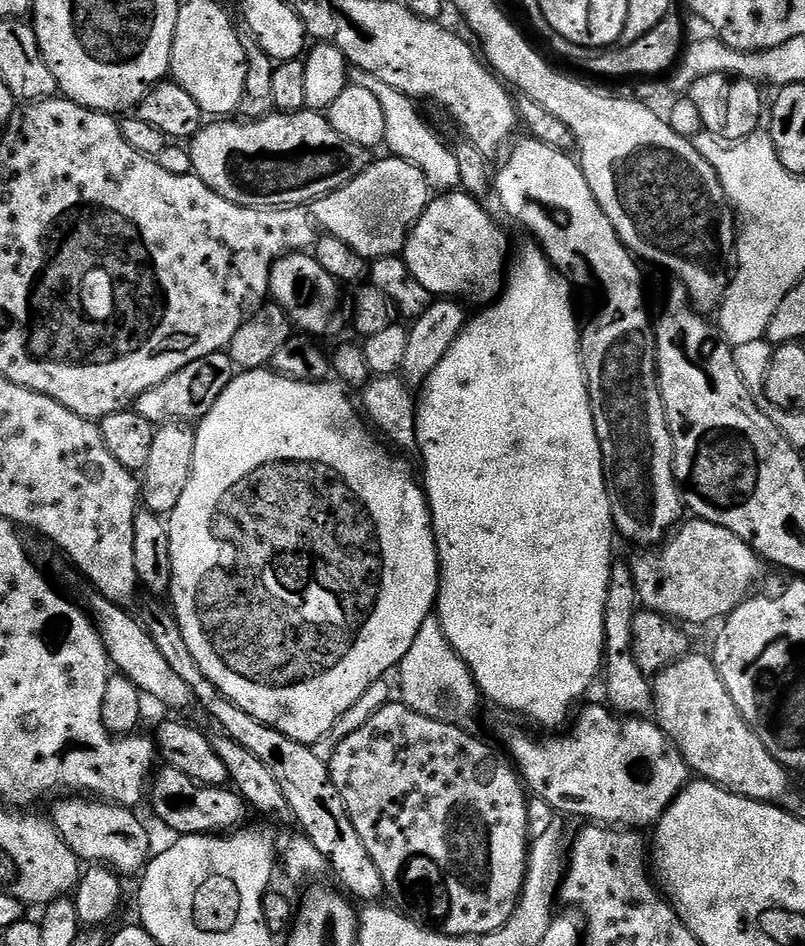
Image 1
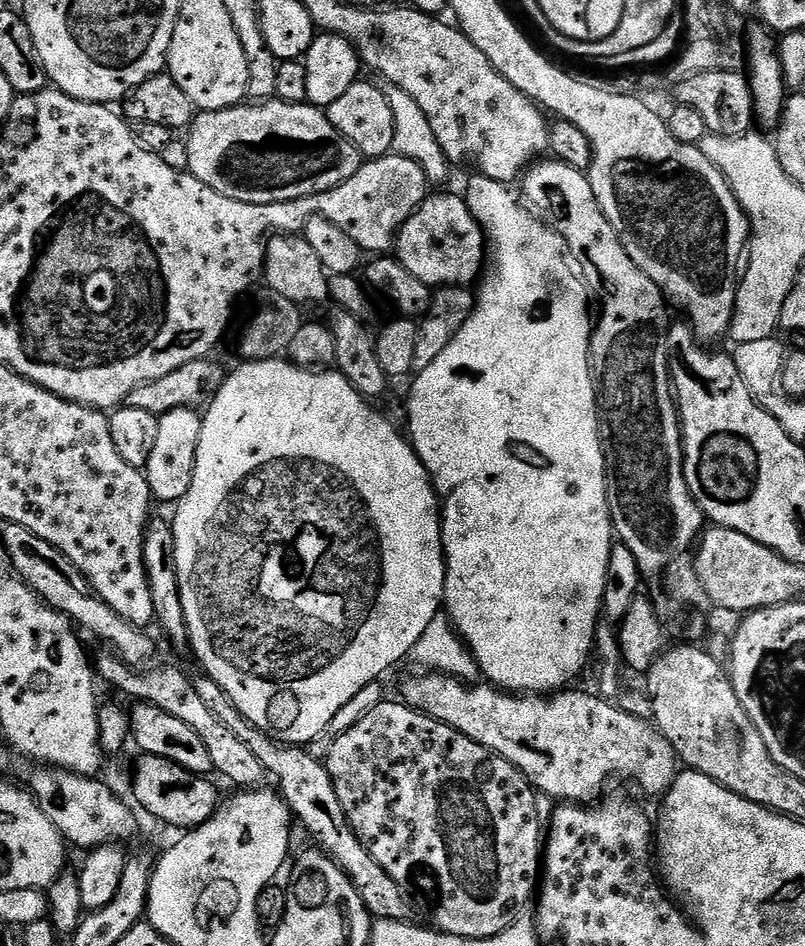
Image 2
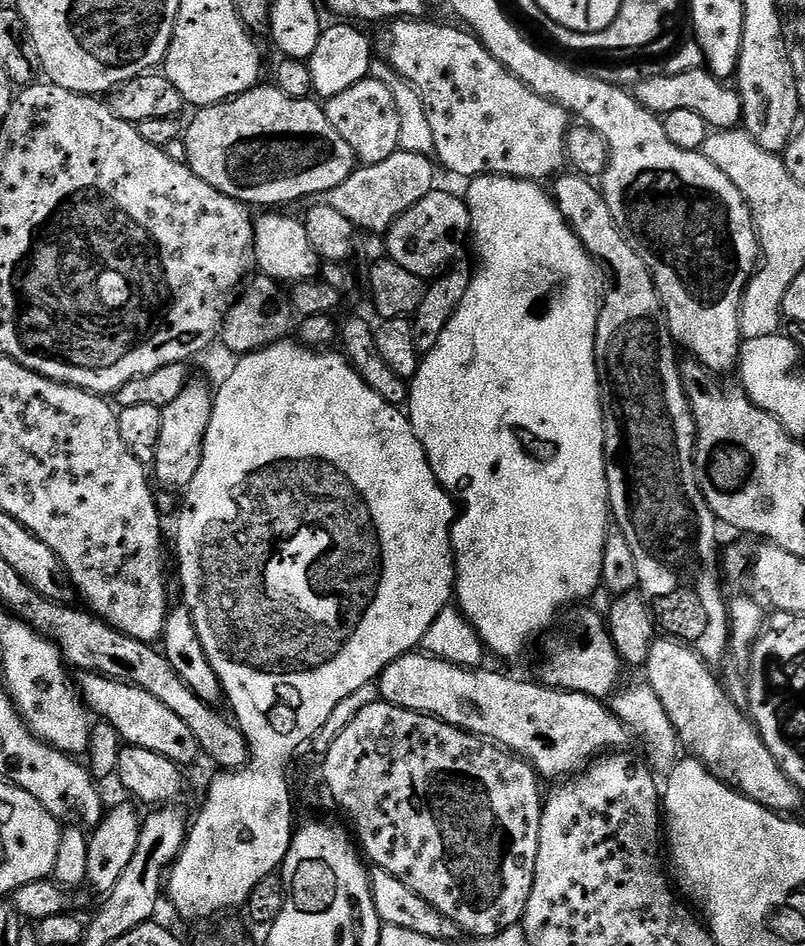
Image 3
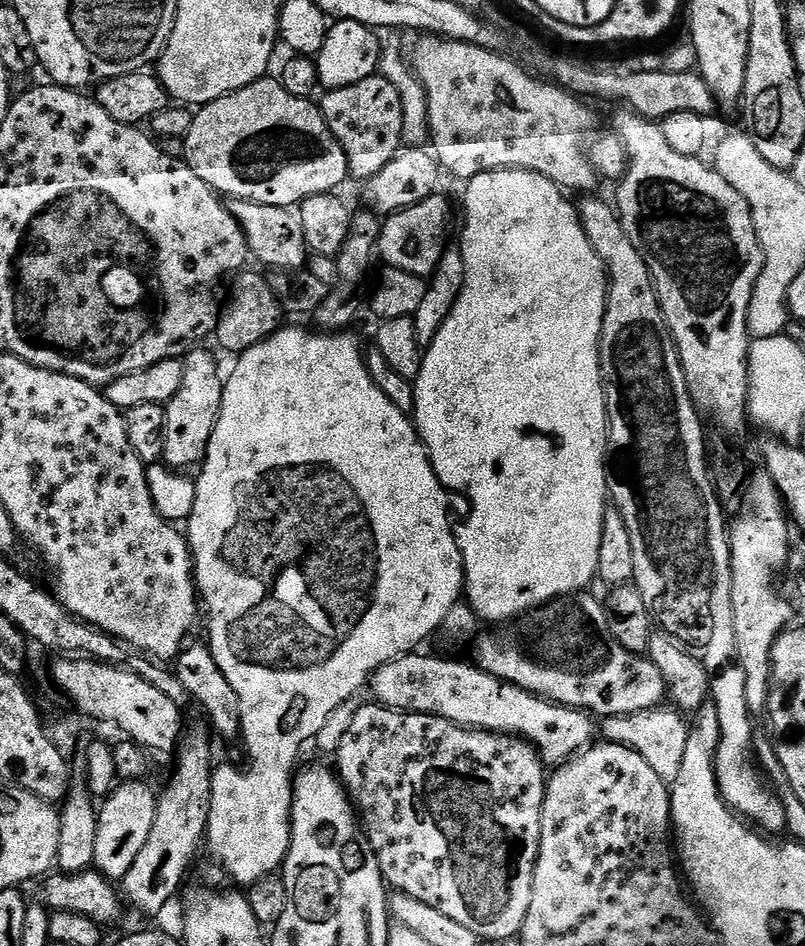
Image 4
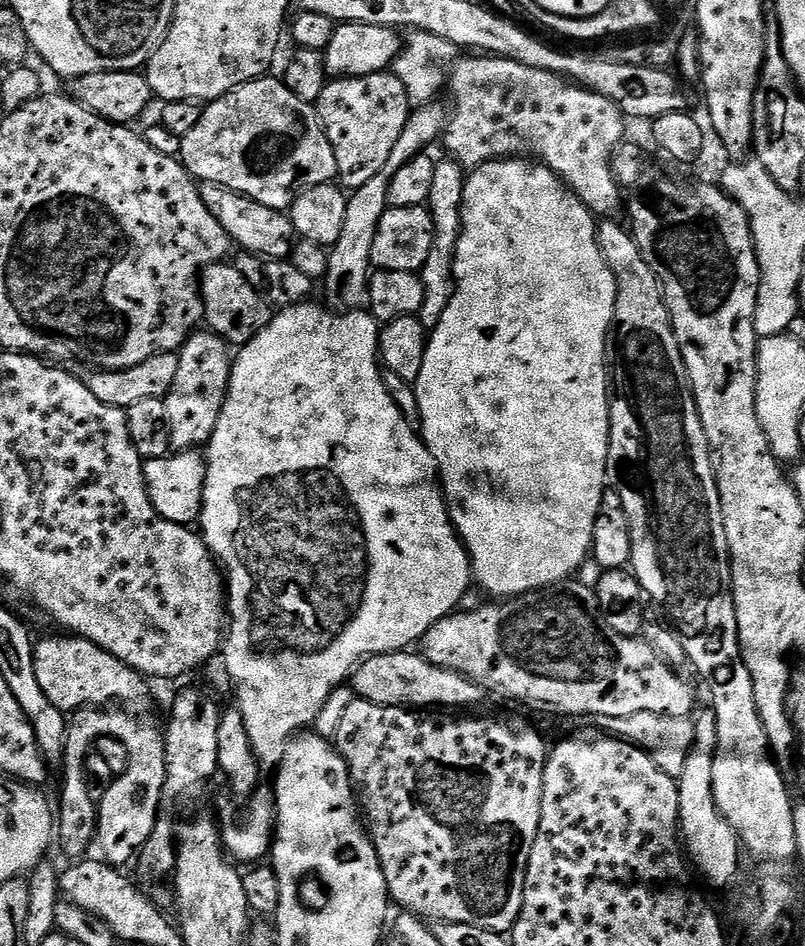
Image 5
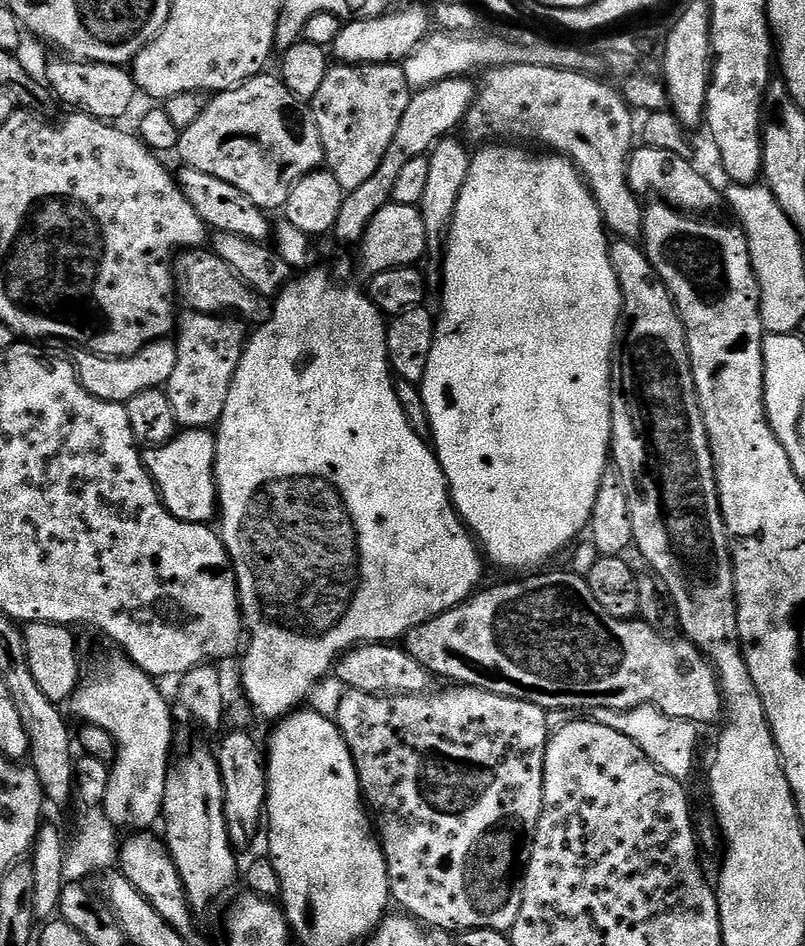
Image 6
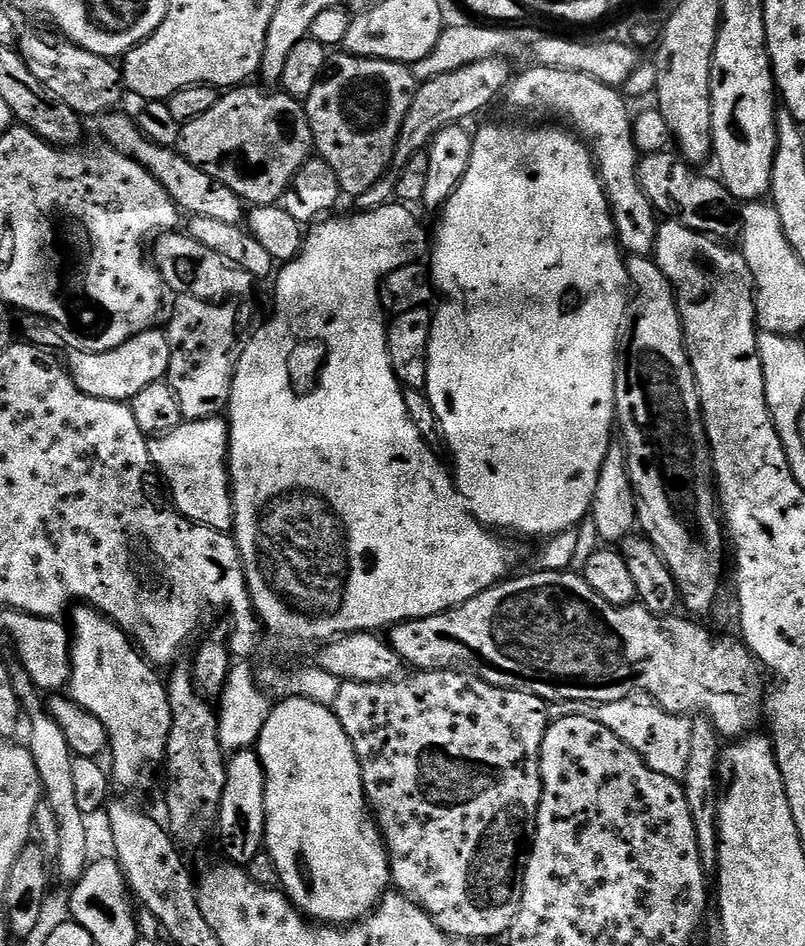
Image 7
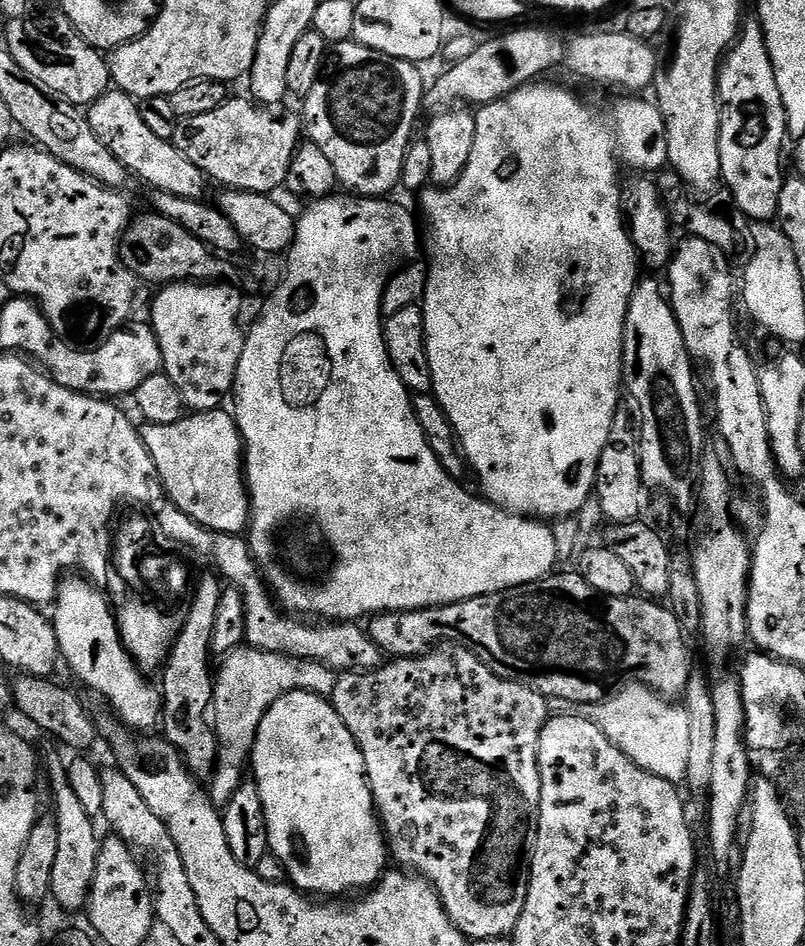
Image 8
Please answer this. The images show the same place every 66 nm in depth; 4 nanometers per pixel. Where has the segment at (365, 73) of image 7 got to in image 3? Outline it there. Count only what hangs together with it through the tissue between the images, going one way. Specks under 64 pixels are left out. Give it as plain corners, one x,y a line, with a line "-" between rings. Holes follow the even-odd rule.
366,79
350,86
350,90
342,90
334,98
323,105
326,118
342,139
354,150
357,161
361,165
386,162
386,158
400,151
398,142
398,106
394,102
394,94
382,82

